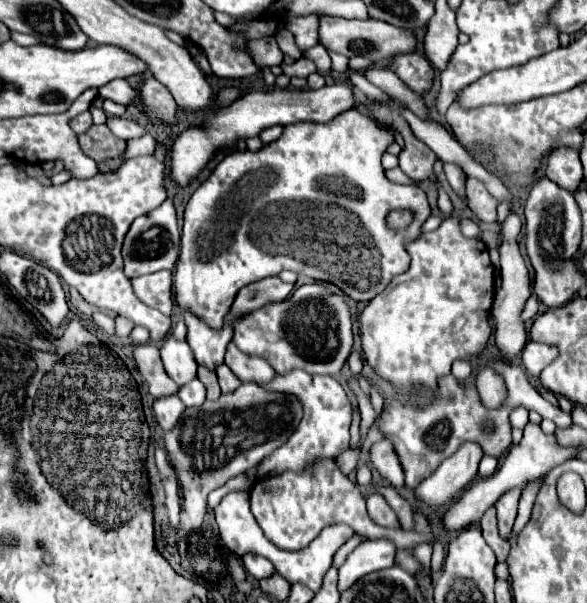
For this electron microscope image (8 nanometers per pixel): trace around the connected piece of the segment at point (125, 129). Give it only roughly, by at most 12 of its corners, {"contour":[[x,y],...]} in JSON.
{"contour":[[108,118],[120,140],[132,140],[148,130],[126,118]]}

